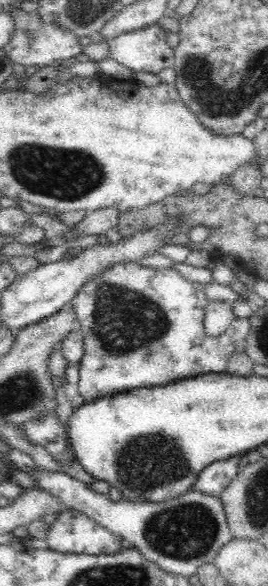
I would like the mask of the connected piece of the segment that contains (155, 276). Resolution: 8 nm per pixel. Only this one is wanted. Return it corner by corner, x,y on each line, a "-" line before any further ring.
114,265
84,284
71,302
84,340
76,390
85,402
120,391
225,372
233,353
245,353
251,328
248,318
237,317
224,333
210,337
203,324
210,303
203,285
189,282
174,268

